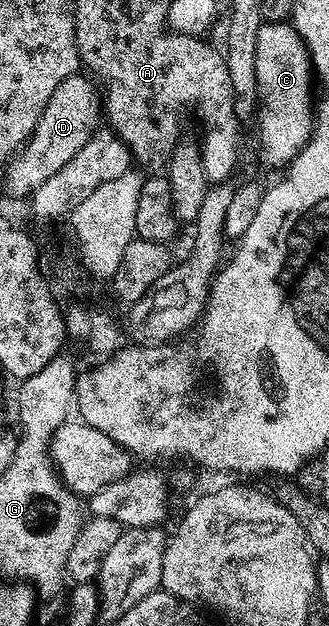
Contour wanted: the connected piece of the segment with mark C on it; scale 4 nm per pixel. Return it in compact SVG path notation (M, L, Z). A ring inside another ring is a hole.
M289 22L260 23L255 50L255 82L257 121L259 120L259 156L267 164L286 166L299 155L313 131L313 100L311 104L313 69L311 55L297 30Z

